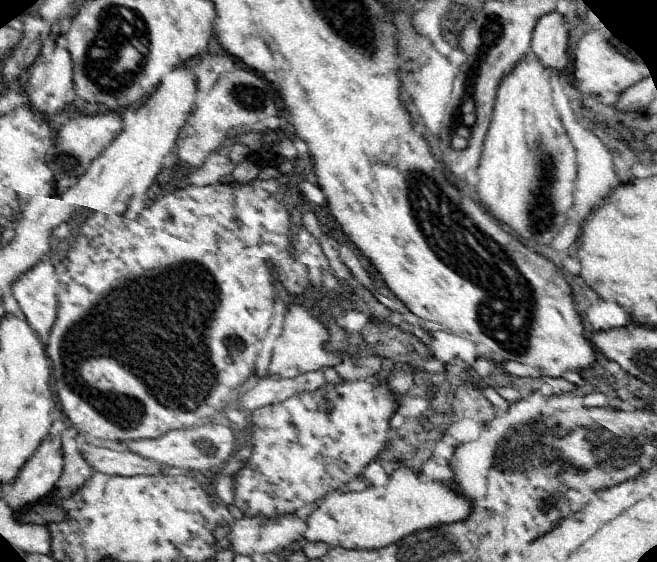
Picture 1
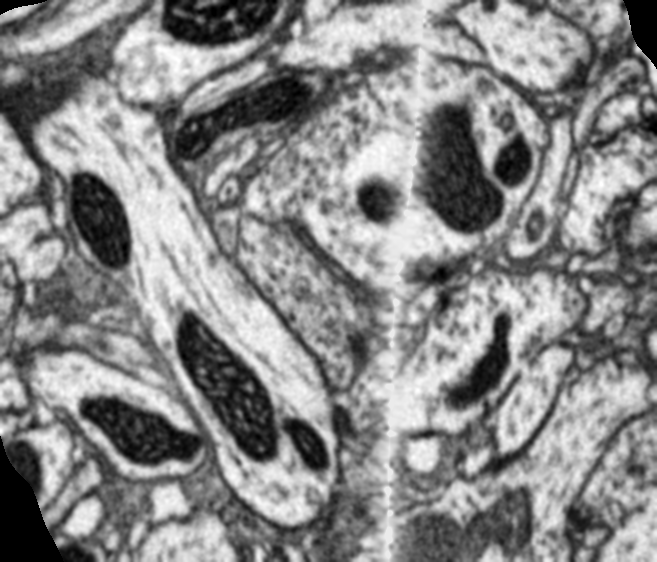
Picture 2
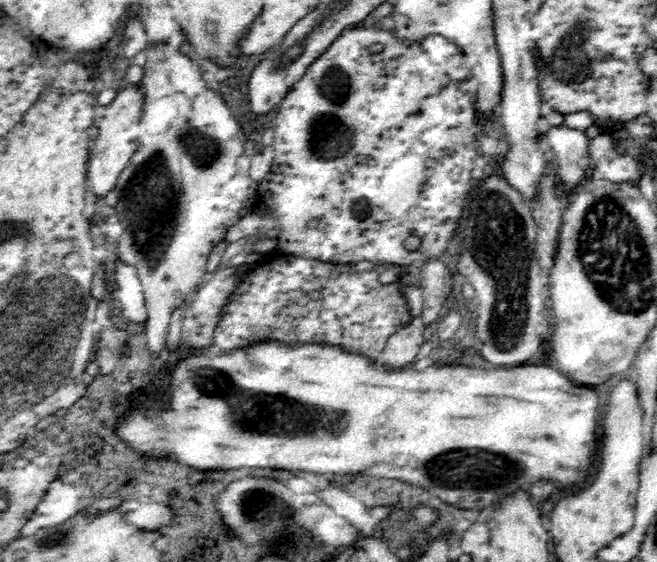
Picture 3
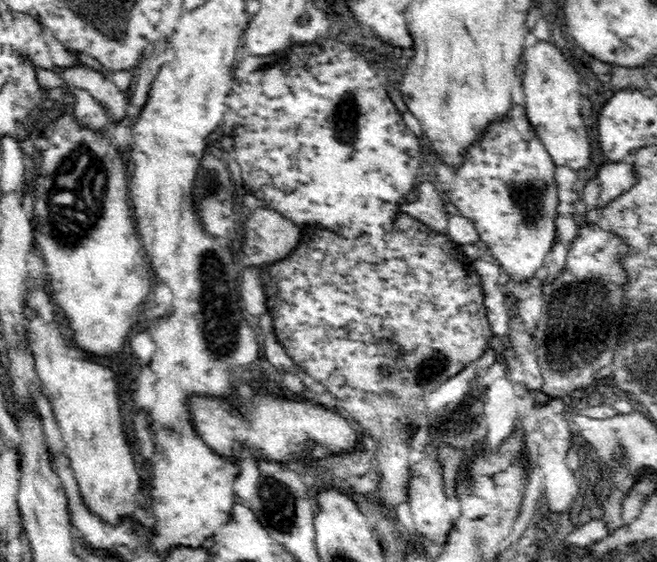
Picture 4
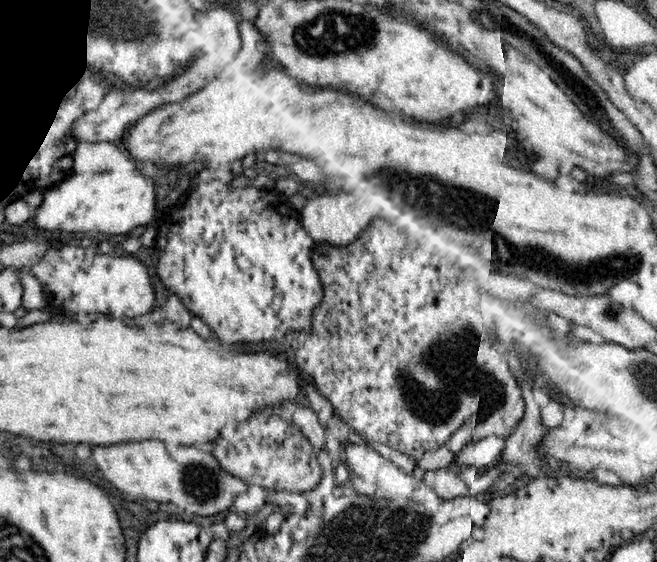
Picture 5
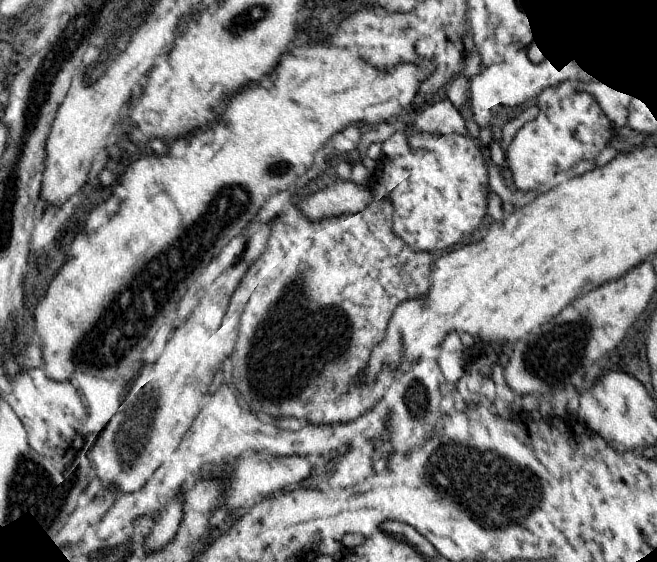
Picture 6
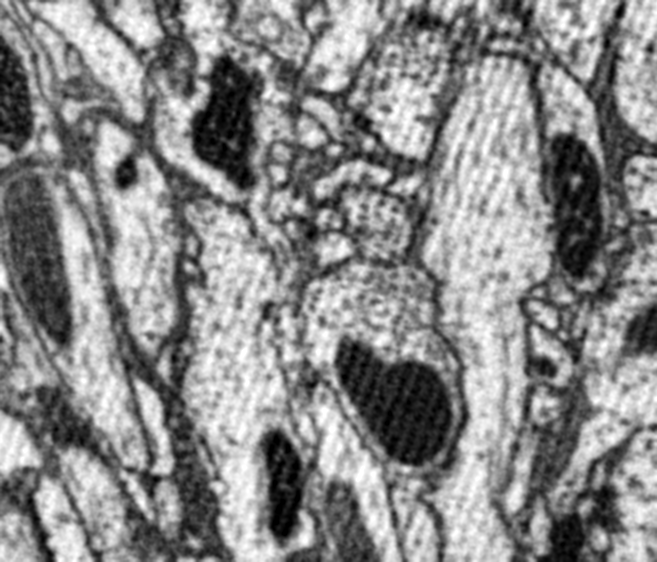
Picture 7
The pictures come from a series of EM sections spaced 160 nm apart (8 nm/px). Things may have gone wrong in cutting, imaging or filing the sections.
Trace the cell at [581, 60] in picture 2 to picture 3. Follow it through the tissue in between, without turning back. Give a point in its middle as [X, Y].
[450, 0]

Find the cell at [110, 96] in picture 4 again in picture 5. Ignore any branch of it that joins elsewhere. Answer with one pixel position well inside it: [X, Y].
[222, 29]

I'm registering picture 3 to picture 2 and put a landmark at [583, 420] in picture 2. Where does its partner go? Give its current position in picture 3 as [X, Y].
[70, 113]

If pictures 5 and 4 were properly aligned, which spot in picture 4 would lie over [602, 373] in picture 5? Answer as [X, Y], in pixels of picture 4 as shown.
[343, 500]

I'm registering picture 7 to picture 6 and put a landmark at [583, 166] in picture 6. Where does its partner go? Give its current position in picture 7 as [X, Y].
[435, 71]

